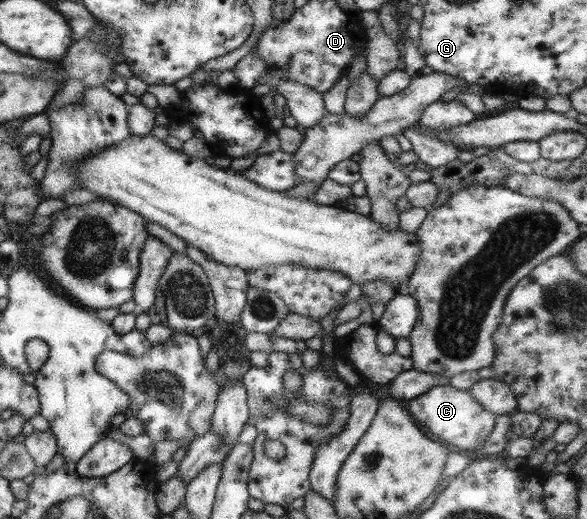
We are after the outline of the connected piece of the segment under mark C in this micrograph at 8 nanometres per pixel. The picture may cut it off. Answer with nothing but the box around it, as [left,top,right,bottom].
[405,384,495,456]

